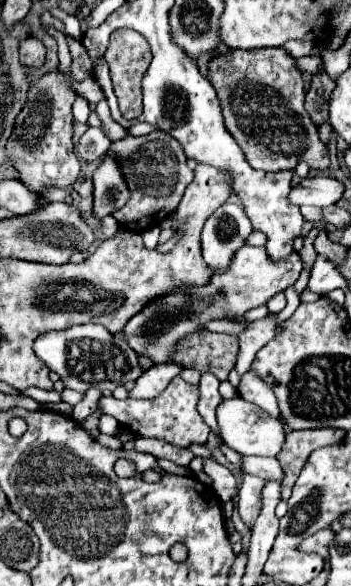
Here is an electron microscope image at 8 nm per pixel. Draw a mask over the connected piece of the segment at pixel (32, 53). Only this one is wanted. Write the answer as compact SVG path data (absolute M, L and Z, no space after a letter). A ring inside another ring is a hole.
M35 37L23 39L19 45L19 53L21 53L21 61L31 67L41 67L45 61L45 45Z

